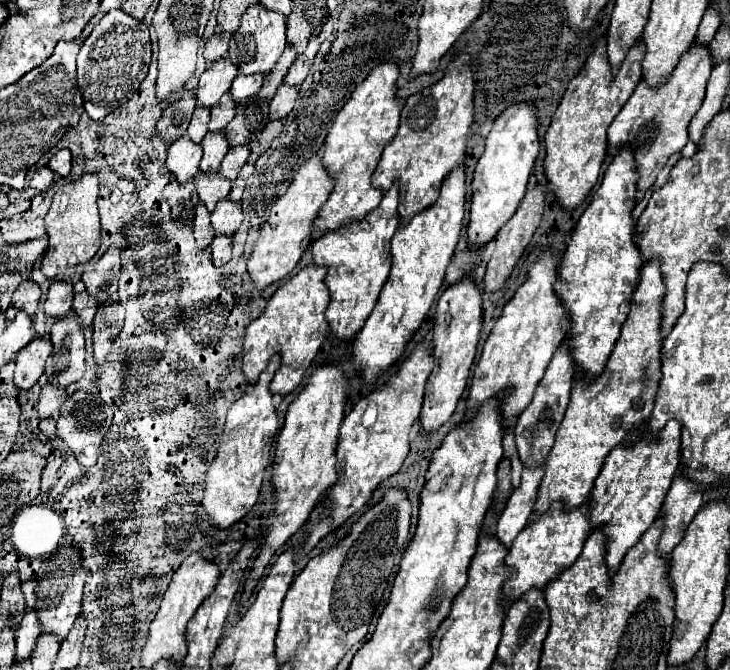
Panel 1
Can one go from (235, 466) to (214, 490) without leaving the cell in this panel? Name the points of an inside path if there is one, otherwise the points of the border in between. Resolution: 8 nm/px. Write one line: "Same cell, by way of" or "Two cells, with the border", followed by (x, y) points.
Same cell, by way of (227, 483)

